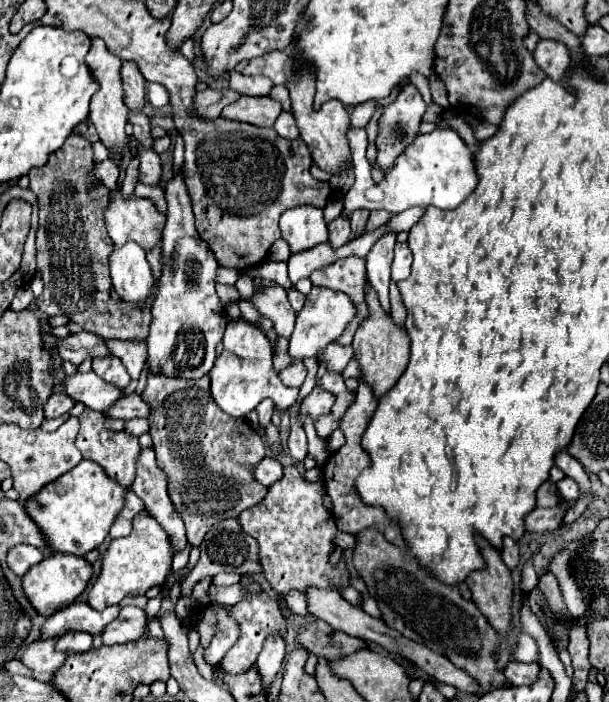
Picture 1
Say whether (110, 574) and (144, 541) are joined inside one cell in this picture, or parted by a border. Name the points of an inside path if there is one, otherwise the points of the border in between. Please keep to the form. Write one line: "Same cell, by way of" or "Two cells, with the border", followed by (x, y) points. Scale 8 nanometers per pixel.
Same cell, by way of (109, 573)

